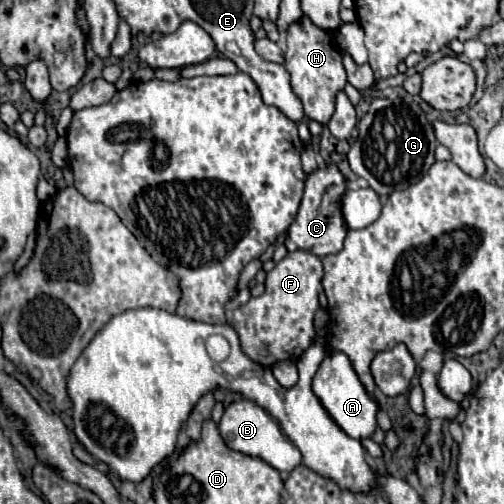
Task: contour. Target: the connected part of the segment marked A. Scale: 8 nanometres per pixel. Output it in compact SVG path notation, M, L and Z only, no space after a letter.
M332 351L328 357L324 357L324 361L320 363L320 367L314 375L312 389L314 389L316 397L320 399L320 403L324 405L324 409L330 413L330 417L338 423L338 427L342 431L346 431L352 439L372 437L374 429L378 427L376 413L378 413L380 407L378 407L376 399L366 391L362 381L358 379L358 375L356 375L350 359L346 357L346 353Z

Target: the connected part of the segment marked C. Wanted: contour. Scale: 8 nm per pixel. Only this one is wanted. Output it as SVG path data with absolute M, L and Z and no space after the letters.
M328 165L324 169L316 169L314 173L310 173L306 177L306 187L304 187L304 197L302 197L302 205L298 209L298 217L296 221L288 227L288 239L286 239L286 247L288 251L310 251L316 257L326 257L330 253L338 253L342 249L344 237L346 237L346 225L342 219L342 211L340 211L340 199L346 191L346 179L342 177L342 173Z

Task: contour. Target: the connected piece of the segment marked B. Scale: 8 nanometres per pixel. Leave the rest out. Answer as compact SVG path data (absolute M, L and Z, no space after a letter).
M240 399L240 401L230 403L222 415L218 429L230 449L252 455L252 457L260 457L262 461L266 461L278 471L290 473L302 463L302 453L298 451L298 447L292 441L288 441L288 437L280 431L278 423L250 399Z

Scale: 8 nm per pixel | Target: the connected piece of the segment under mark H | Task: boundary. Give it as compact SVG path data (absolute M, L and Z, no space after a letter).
M306 15L300 21L290 23L286 29L288 37L288 51L286 51L286 69L292 77L292 89L300 97L304 105L304 113L308 119L314 119L326 125L334 113L336 93L344 91L346 87L346 69L342 65L342 51L334 41L332 31L318 29Z

